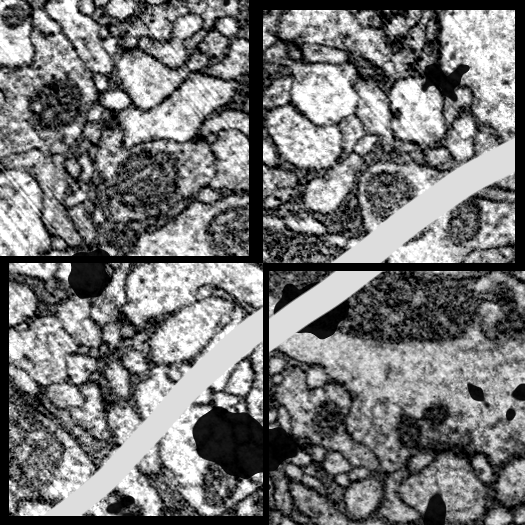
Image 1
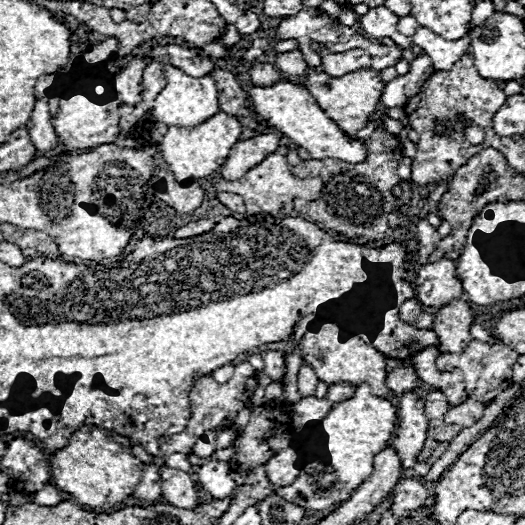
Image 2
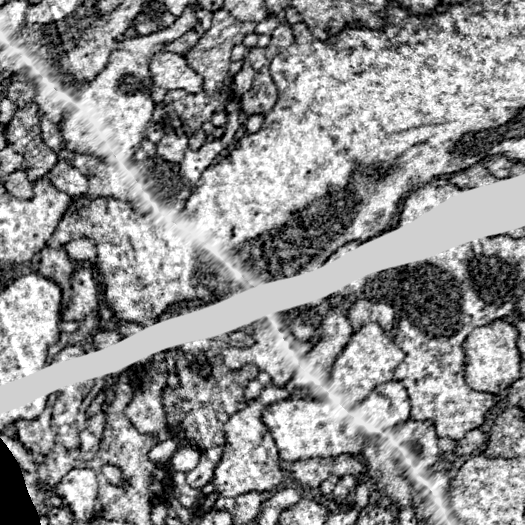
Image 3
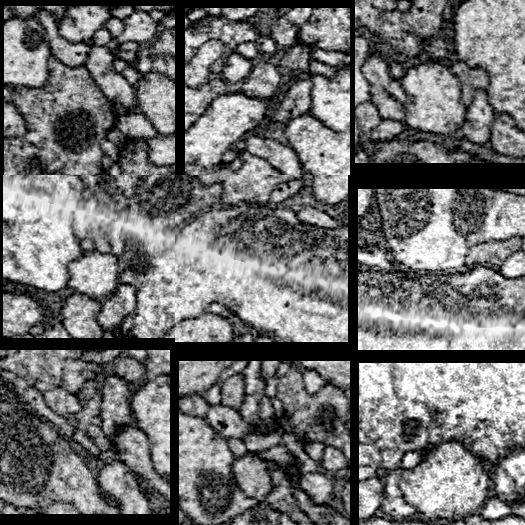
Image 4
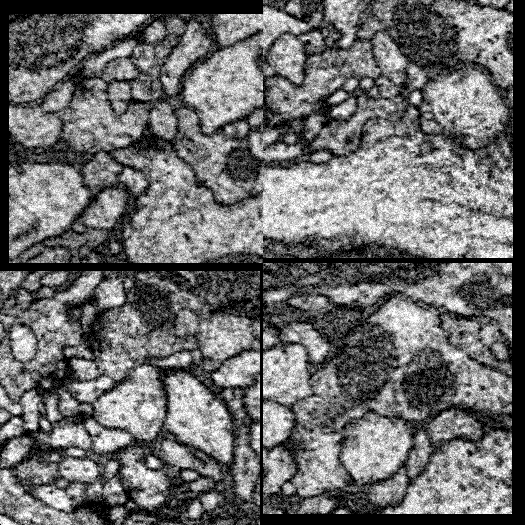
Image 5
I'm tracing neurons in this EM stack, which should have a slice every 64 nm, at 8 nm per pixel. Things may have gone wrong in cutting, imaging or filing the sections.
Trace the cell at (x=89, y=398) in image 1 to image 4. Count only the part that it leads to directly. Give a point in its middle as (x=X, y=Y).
(x=90, y=421)

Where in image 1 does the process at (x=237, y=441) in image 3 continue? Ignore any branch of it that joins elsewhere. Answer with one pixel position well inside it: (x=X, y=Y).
(x=149, y=83)

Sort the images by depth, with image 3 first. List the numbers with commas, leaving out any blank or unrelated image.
3, 5, 2, 4, 1

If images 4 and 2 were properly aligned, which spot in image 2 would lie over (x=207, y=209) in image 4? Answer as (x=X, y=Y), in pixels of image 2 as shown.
(x=307, y=218)

